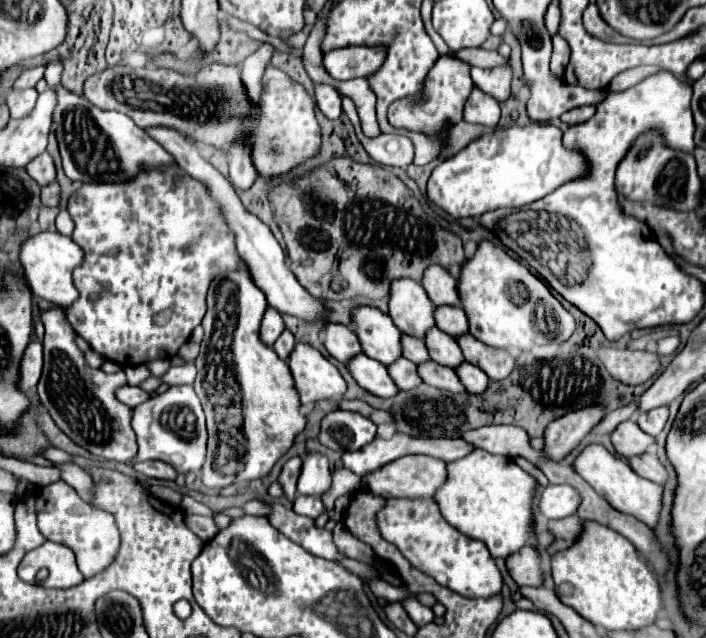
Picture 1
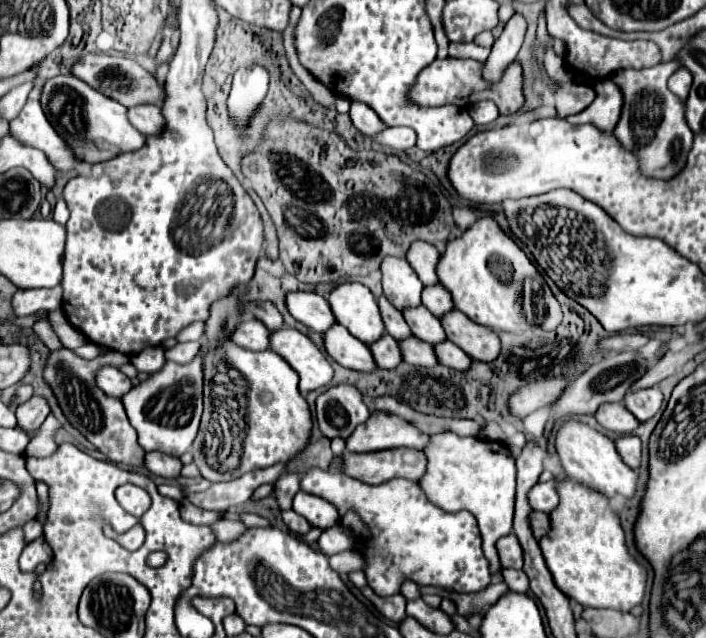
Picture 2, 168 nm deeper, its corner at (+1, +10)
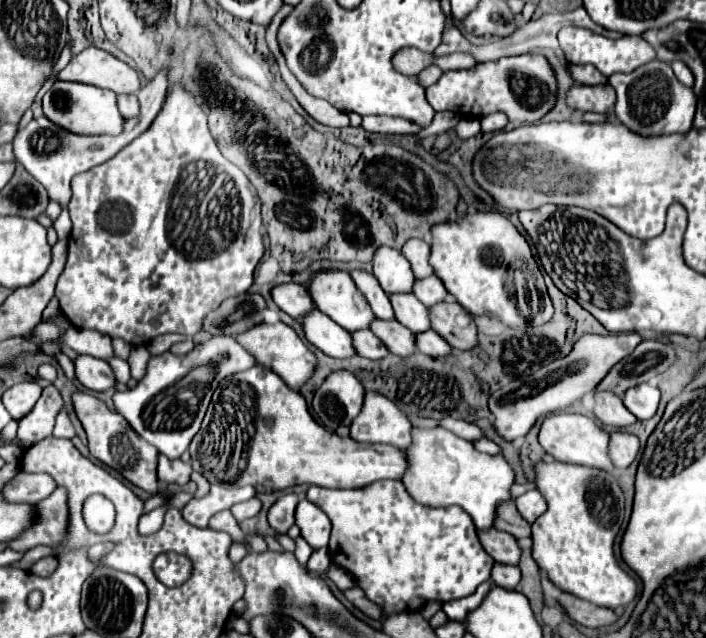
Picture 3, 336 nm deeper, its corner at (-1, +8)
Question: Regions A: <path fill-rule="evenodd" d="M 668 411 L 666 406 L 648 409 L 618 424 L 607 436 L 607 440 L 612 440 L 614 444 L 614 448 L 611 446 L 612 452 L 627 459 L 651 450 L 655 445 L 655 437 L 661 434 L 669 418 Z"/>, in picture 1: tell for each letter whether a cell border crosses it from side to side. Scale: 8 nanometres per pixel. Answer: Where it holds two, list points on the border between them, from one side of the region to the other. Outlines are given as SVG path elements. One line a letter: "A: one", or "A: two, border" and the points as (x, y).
A: two, border (634, 418), (635, 423), (643, 431), (654, 437)

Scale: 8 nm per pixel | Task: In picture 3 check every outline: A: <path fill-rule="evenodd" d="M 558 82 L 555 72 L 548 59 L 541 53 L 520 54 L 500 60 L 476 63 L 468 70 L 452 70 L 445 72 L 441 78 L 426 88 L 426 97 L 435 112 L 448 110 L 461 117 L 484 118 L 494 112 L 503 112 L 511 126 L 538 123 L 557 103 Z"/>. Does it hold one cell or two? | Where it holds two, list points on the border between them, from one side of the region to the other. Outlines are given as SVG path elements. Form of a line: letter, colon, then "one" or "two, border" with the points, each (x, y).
A: one

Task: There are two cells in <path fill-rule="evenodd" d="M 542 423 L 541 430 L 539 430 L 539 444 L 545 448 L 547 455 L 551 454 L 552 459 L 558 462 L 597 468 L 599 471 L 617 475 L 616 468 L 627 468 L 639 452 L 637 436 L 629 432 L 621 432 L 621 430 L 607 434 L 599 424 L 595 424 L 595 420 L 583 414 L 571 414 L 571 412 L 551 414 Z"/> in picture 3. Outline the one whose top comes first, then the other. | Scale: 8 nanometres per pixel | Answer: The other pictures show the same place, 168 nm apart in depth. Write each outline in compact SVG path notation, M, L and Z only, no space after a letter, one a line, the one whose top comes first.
M551 414L545 418L539 430L539 444L545 448L545 452L553 456L552 459L566 464L583 465L584 467L597 468L599 471L610 472L617 475L616 468L607 454L609 445L609 434L595 420L583 416L583 414Z
M615 430L609 434L608 456L614 468L627 468L639 452L639 438L629 432Z

